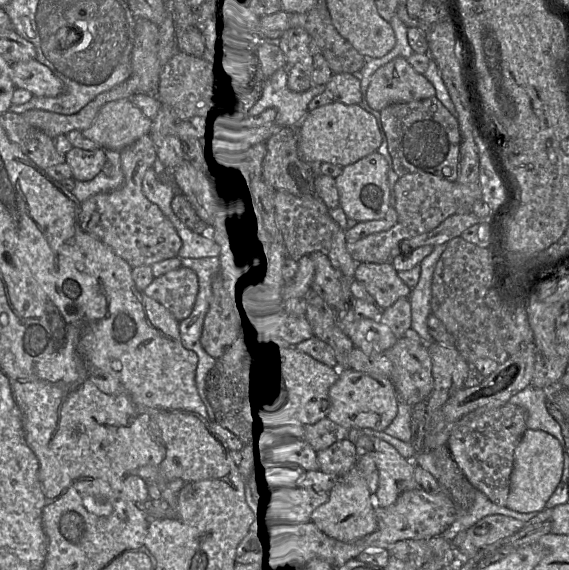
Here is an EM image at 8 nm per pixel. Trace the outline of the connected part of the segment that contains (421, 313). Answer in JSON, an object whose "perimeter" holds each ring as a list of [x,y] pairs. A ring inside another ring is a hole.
{"perimeter":[[[447,243],[434,246],[433,251],[425,257],[420,266],[417,285],[408,296],[411,306],[411,328],[422,338],[423,342],[435,342],[427,327],[427,318],[431,314],[431,286],[435,266],[447,247]]]}

